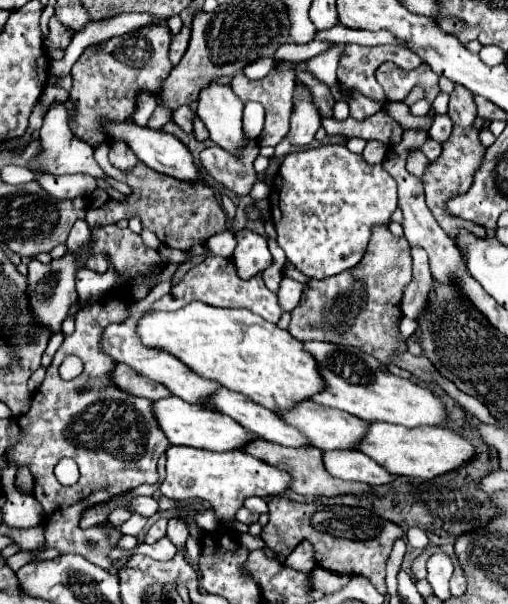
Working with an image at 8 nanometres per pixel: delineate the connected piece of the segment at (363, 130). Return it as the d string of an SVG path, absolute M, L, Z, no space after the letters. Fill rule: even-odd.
M377 112L365 120L335 120L335 118L323 118L323 128L327 134L343 134L347 138L363 138L363 140L379 140L387 146L395 146L401 142L401 136L407 128L403 128L399 122L395 122L387 112Z

